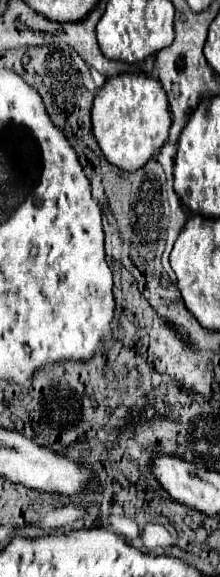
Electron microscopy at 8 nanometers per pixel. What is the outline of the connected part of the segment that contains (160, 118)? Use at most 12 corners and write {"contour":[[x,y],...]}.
{"contour":[[150,76],[106,80],[92,132],[106,160],[134,172],[170,130]]}

